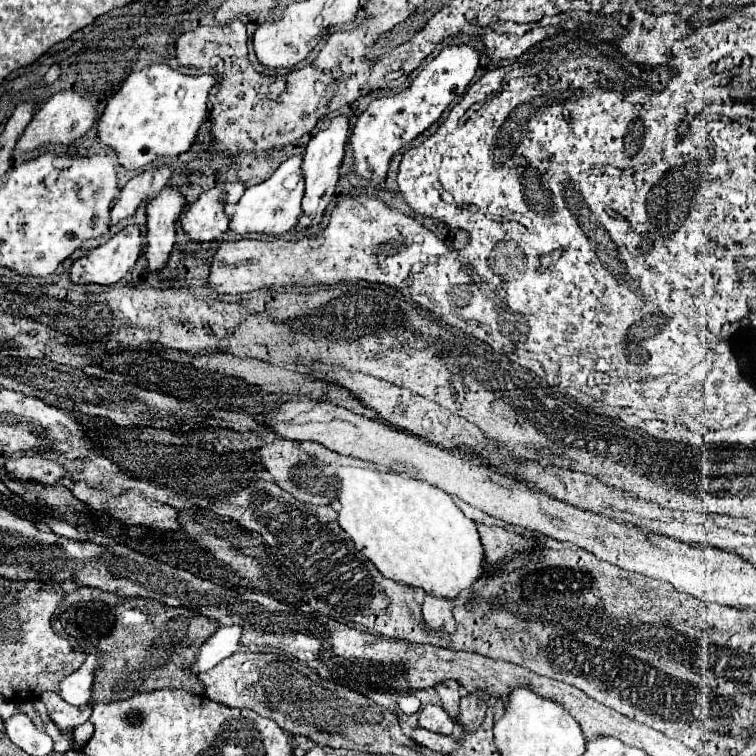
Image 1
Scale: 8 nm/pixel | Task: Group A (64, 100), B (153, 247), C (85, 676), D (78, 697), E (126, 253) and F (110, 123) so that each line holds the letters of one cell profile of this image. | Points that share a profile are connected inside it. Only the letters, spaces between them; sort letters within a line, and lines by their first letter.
A
B
C D
E
F

